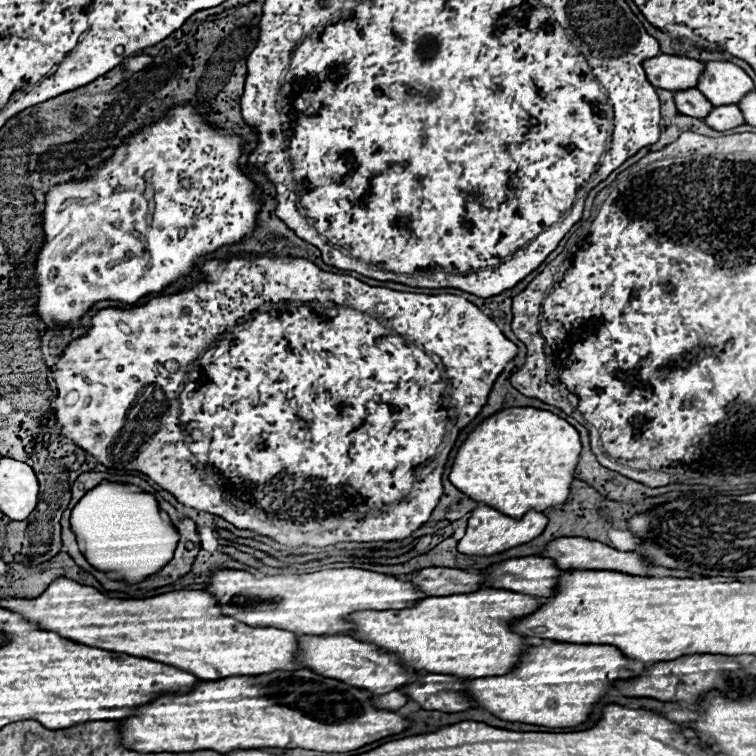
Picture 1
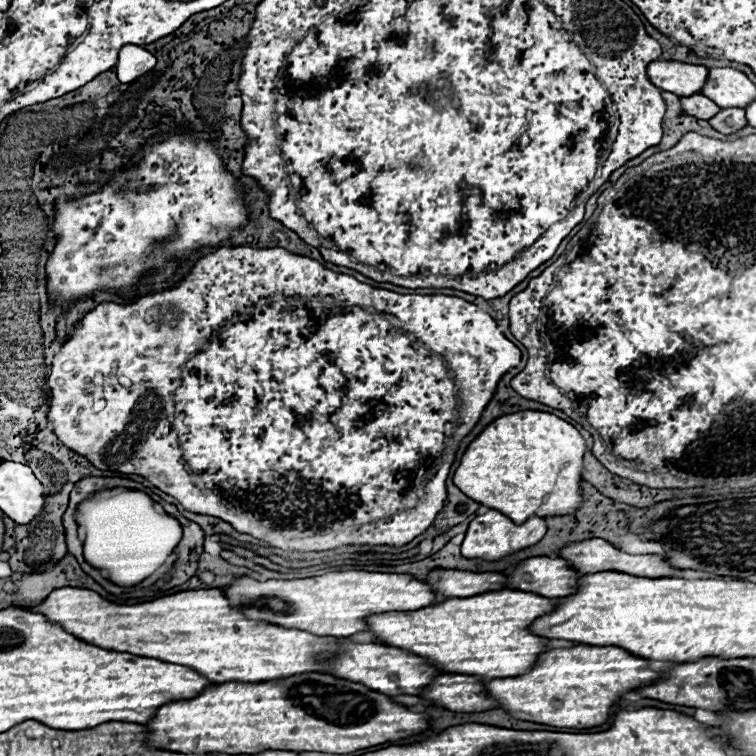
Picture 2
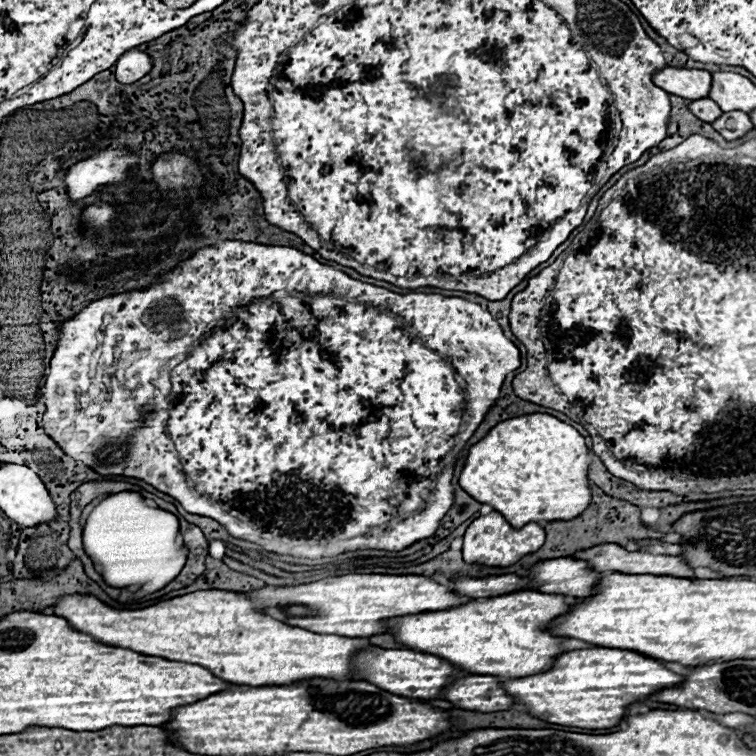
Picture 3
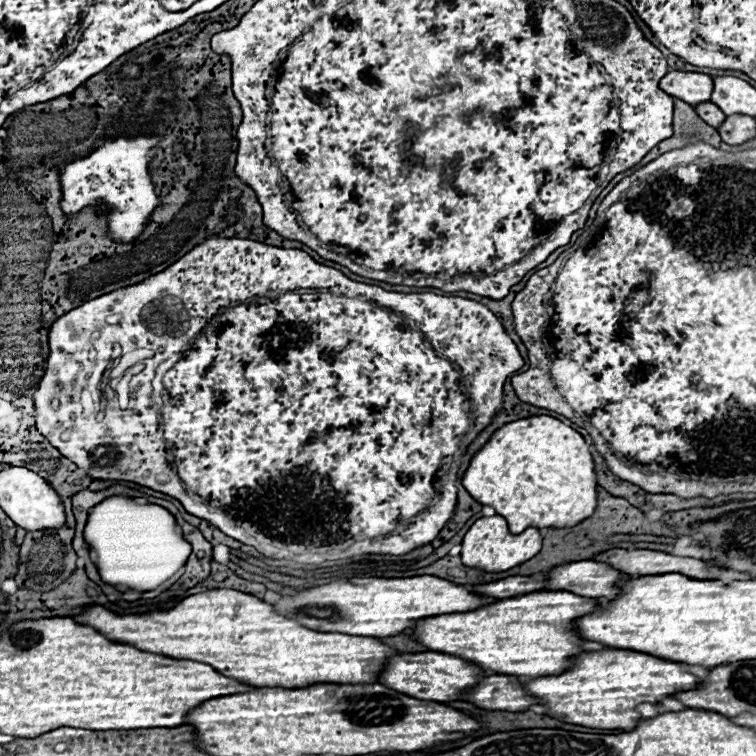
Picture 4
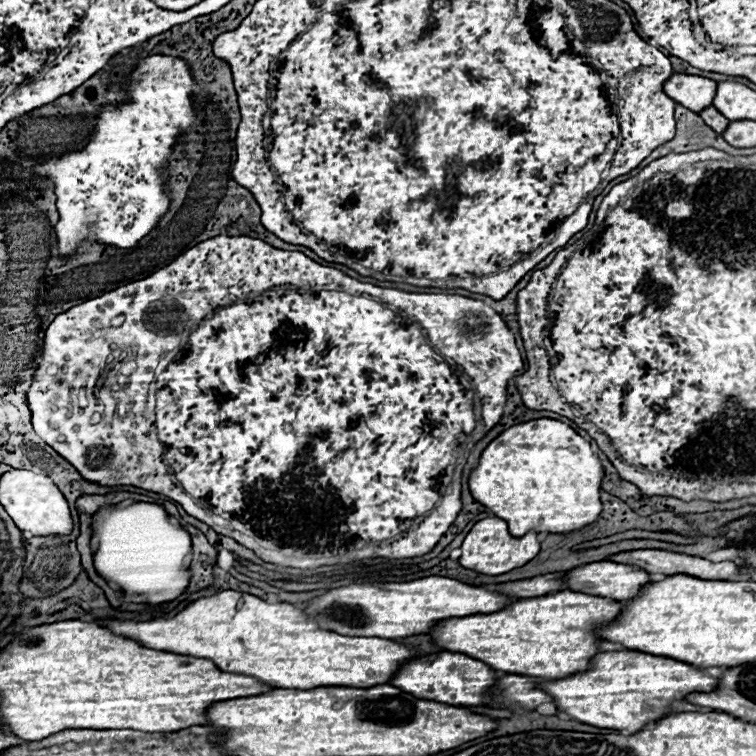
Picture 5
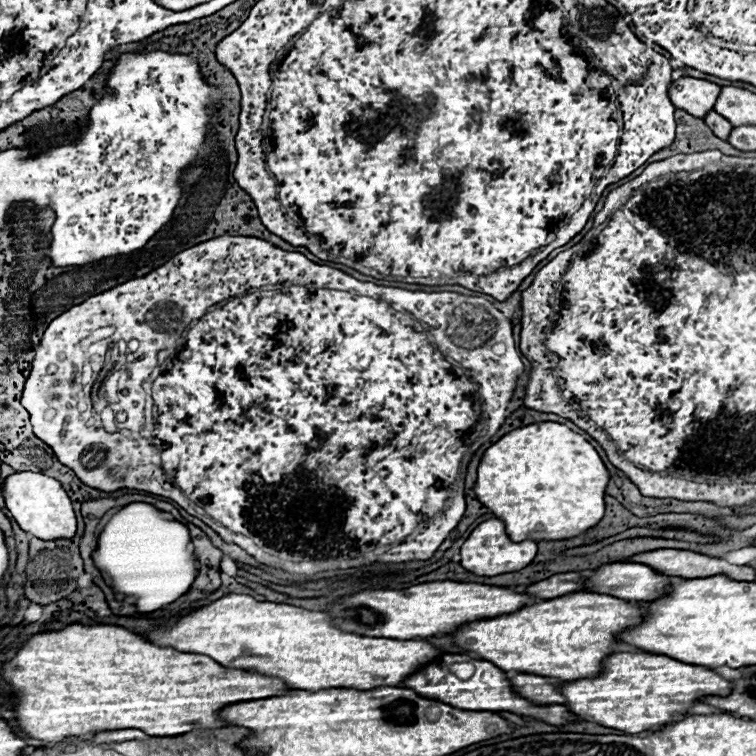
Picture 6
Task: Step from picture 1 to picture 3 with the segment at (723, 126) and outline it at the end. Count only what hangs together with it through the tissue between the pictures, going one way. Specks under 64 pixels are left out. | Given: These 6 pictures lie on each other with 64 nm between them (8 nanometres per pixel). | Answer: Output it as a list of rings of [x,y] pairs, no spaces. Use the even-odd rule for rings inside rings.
[[[732,110],[732,112],[724,112],[720,118],[716,118],[712,122],[712,126],[726,138],[726,140],[736,140],[740,136],[744,136],[748,130],[752,130],[752,122],[750,116],[740,112],[740,110]]]

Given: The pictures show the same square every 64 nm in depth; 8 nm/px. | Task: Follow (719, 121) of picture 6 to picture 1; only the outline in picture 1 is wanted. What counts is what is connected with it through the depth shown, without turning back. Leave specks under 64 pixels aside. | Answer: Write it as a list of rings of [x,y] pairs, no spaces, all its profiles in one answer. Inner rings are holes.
[[[688,88],[688,90],[676,90],[674,92],[674,102],[676,108],[680,112],[684,112],[686,116],[696,116],[696,118],[704,118],[710,110],[712,104],[704,98],[702,92],[698,92],[696,88]]]

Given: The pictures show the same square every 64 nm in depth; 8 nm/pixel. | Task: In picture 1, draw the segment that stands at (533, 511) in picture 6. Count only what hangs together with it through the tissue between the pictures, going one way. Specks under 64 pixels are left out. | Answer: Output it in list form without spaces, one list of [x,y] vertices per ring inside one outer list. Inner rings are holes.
[[[530,406],[502,408],[484,418],[456,452],[450,482],[472,500],[488,504],[506,516],[520,518],[528,510],[558,508],[568,498],[572,468],[580,456],[580,436],[560,416]]]

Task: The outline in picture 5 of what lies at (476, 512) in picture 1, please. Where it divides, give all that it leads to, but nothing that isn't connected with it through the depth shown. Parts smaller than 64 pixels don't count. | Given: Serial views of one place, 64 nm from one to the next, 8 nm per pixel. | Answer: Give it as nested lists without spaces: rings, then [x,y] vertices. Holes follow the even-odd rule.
[[[494,516],[494,518],[484,518],[484,520],[476,522],[474,528],[468,532],[468,536],[464,538],[464,544],[462,544],[460,564],[464,568],[470,568],[470,570],[476,570],[482,574],[498,576],[498,574],[504,574],[504,572],[510,572],[514,568],[524,566],[538,552],[540,552],[540,542],[538,542],[536,532],[528,532],[522,538],[514,538],[508,534],[506,522],[502,518]]]

